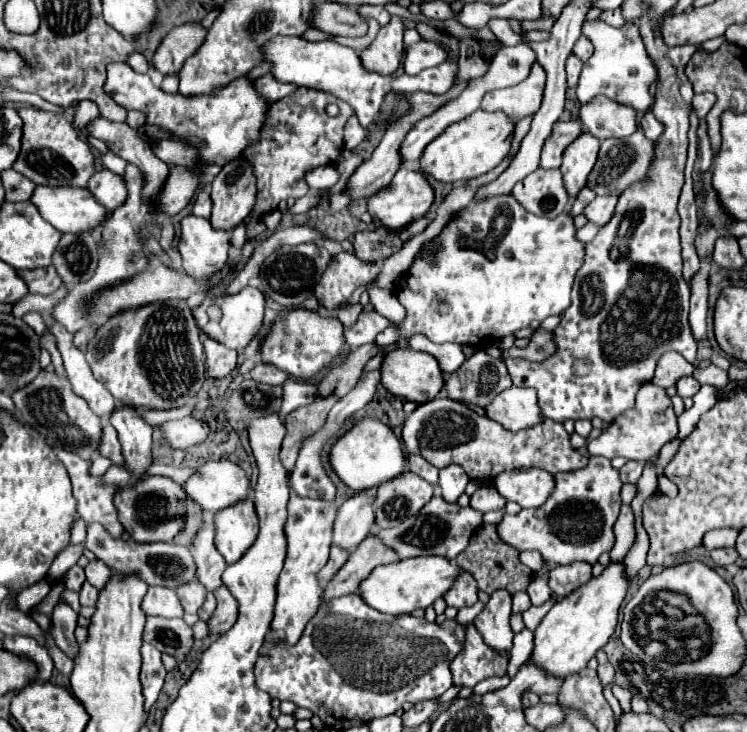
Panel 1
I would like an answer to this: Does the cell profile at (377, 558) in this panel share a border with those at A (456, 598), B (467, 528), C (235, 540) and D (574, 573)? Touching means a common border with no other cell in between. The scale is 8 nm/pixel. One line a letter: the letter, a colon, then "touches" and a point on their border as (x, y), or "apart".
A: apart
B: touches (386, 545)
C: apart
D: apart

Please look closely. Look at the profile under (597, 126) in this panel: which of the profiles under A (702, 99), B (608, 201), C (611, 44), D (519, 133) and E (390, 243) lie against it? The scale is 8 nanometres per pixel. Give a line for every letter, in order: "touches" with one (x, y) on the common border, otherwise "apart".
A: apart
B: apart
C: touches (613, 101)
D: apart
E: apart

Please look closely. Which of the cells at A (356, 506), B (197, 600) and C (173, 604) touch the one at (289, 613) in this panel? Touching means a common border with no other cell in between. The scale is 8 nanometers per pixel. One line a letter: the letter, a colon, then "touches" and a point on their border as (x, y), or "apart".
A: touches (333, 525)
B: apart
C: apart

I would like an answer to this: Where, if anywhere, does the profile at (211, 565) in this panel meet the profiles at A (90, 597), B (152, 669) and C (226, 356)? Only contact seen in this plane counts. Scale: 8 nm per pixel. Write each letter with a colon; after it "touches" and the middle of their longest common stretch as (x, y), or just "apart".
A: apart
B: apart
C: apart

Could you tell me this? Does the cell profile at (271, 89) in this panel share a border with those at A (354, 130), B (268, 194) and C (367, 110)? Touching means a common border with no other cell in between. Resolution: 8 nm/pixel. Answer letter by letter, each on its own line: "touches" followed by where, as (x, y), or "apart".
A: apart
B: touches (284, 96)
C: touches (282, 81)

